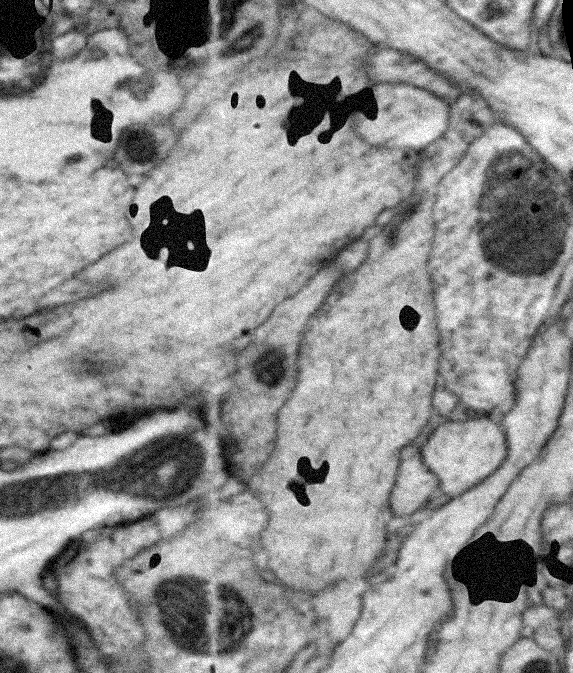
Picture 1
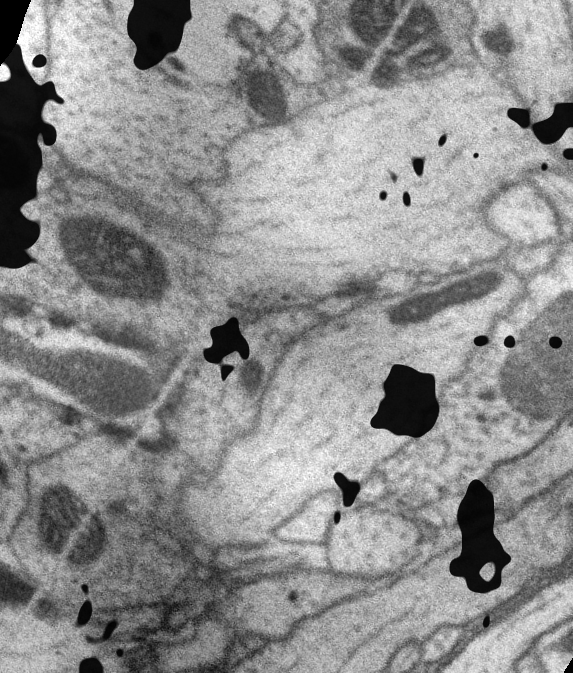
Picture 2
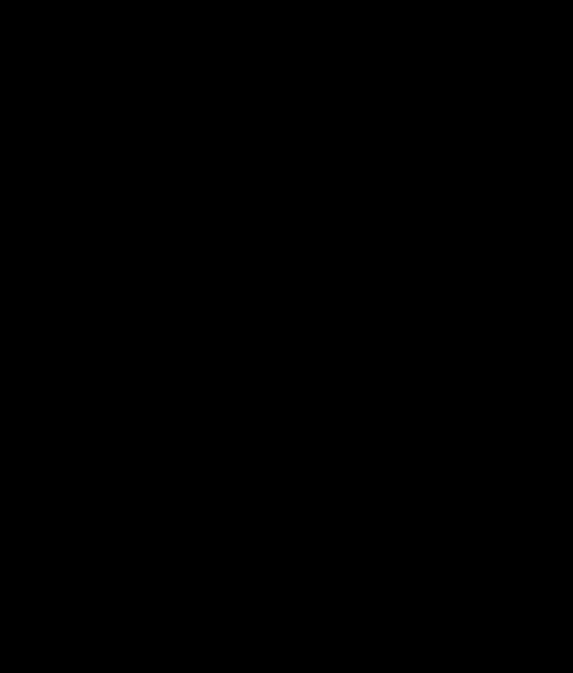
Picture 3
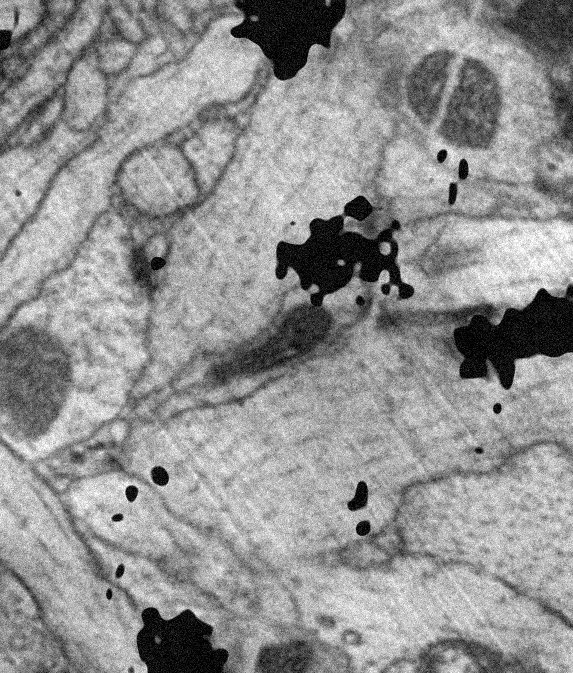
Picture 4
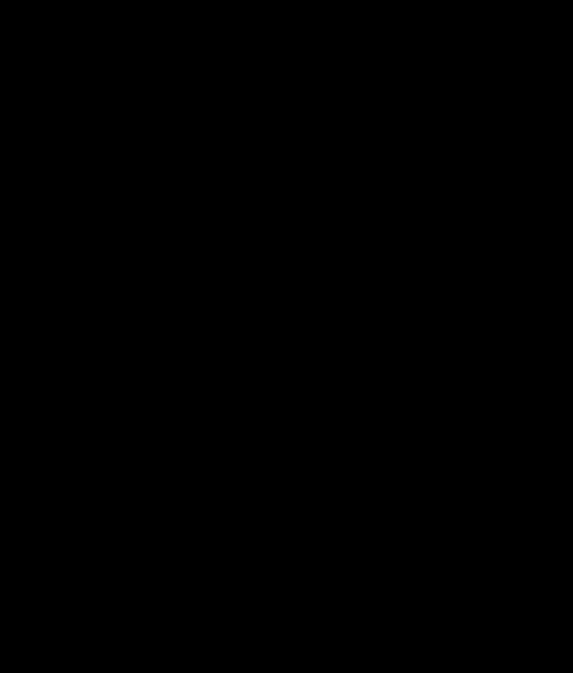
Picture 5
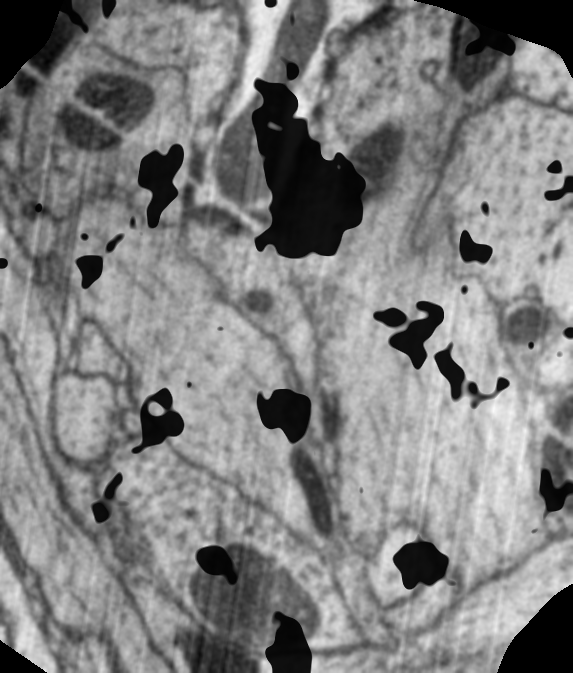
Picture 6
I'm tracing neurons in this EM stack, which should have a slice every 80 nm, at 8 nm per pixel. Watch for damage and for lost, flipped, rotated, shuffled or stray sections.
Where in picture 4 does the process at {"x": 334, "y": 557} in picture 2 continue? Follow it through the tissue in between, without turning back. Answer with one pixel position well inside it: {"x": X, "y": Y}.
{"x": 156, "y": 179}

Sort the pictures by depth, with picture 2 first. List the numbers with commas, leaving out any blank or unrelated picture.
2, 6, 1, 4

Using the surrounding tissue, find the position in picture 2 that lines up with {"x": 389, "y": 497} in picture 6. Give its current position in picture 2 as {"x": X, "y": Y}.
{"x": 443, "y": 227}

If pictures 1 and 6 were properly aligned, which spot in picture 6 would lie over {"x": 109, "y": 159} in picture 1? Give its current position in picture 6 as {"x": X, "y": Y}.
{"x": 533, "y": 291}

